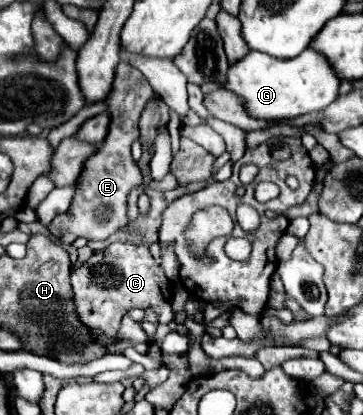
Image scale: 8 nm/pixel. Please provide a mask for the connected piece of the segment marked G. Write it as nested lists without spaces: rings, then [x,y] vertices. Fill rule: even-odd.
[[[308,48],[298,58],[282,60],[264,52],[250,52],[228,68],[226,88],[246,100],[246,110],[258,120],[292,120],[302,114],[324,110],[338,98],[340,78],[320,52]]]

